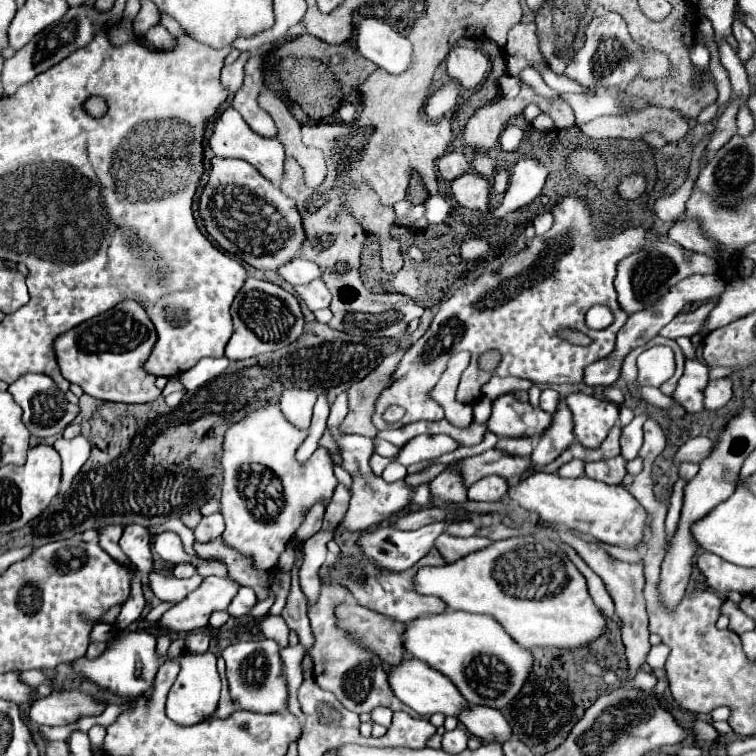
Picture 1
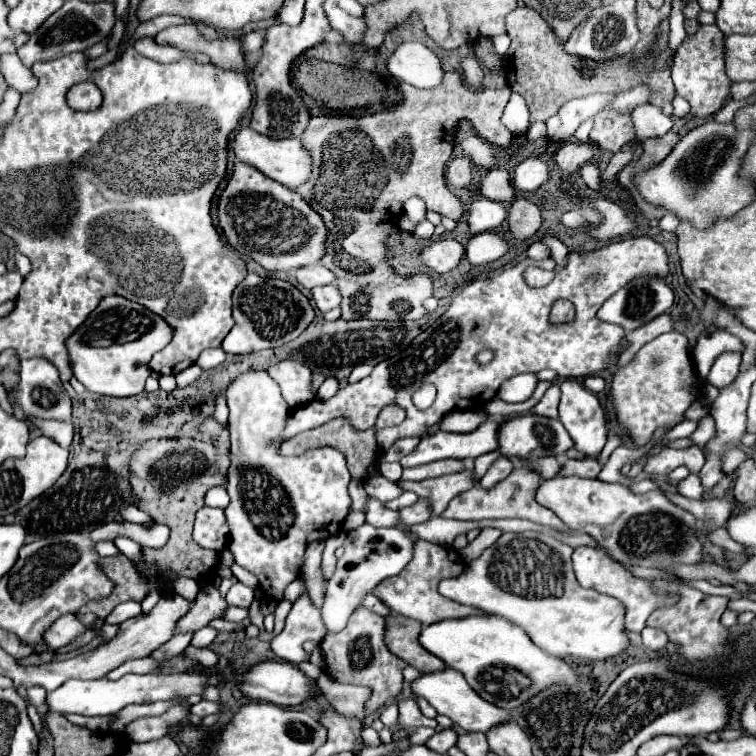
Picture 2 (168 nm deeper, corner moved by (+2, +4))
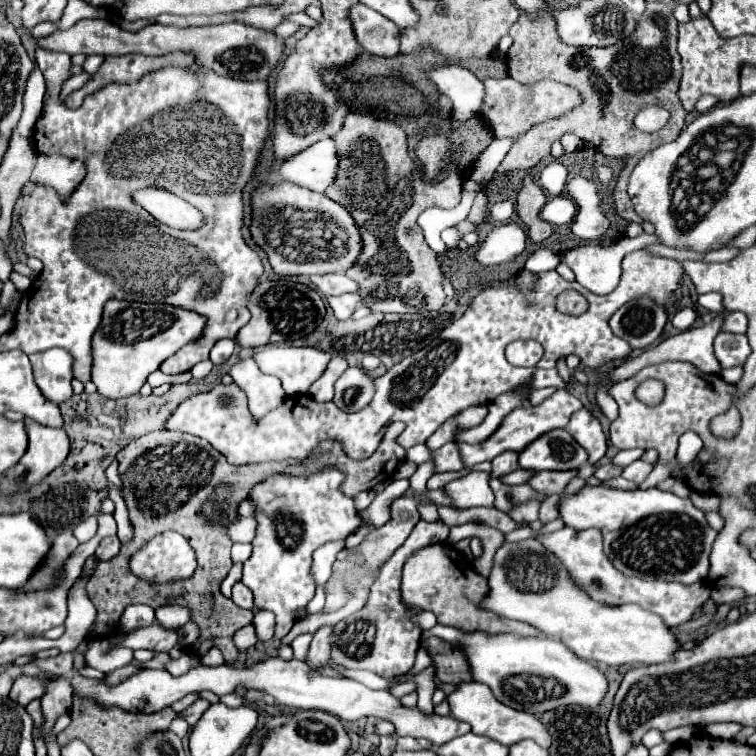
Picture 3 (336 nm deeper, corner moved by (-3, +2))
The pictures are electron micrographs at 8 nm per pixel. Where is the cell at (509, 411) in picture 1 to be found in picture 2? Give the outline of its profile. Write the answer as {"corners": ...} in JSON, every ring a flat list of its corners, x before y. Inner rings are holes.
{"corners":[[525,413,525,415,513,415,507,421,503,421,503,425,499,425,499,451,505,457,513,457,513,455,519,459,547,457,547,455,565,453,569,447,573,447,573,441,557,419]]}

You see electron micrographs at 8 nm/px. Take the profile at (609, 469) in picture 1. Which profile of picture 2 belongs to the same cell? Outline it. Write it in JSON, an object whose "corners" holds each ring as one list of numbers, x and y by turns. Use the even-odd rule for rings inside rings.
{"corners":[[583,459,583,461,565,461,561,475,577,475,577,477,591,477,595,479,599,475,599,471,603,469,603,465,597,459]]}

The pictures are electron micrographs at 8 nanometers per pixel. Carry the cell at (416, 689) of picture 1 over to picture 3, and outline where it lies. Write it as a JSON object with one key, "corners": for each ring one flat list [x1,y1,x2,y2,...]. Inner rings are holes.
{"corners":[[470,681,470,683,460,683,458,691,448,695,448,703,450,703,450,711,458,721,464,721,468,725,472,725,472,733,476,735,486,735,492,741,498,741,506,747,516,745,524,739,534,739,538,745,542,745,544,749,550,747,552,743,552,735,548,733,548,729,540,723,540,719,532,713,524,713,524,711,516,711,512,707,506,707,504,703,500,703,492,691,488,689,488,685,478,683,478,681]]}

